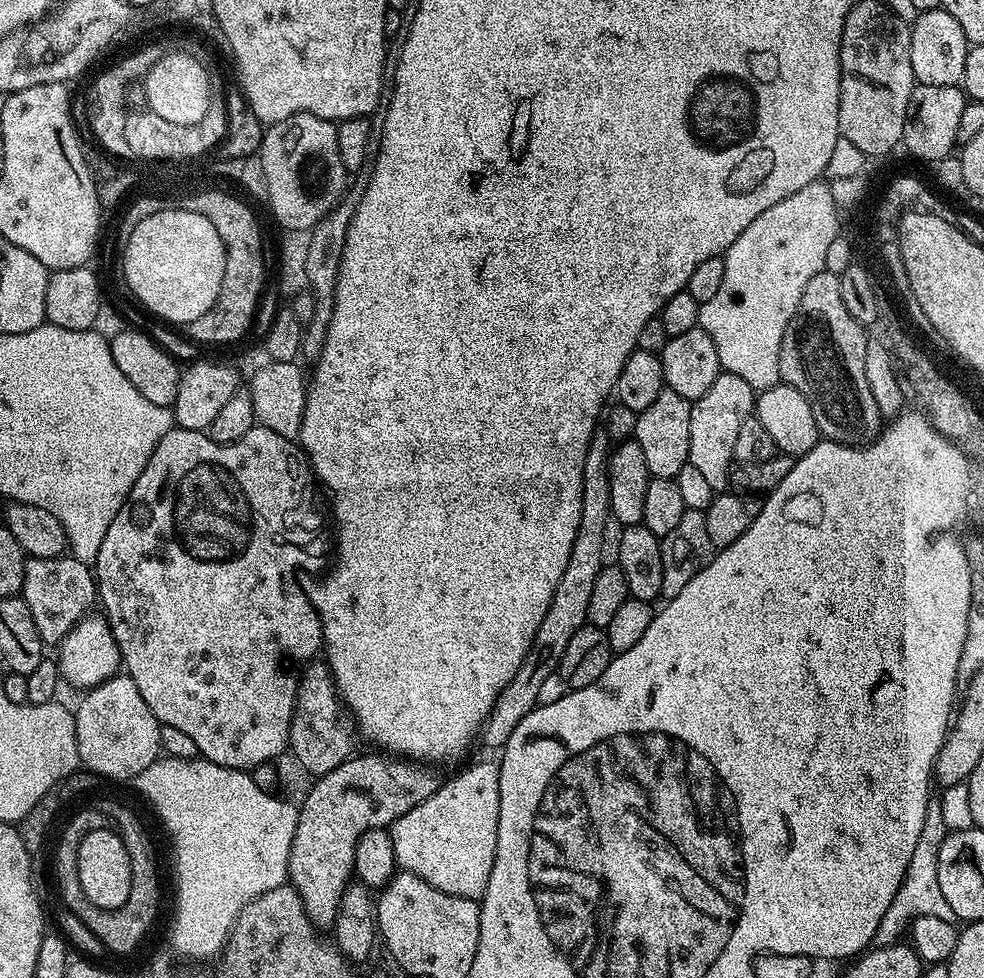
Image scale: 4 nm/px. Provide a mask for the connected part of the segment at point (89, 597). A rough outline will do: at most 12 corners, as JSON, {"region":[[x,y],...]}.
{"region":[[26,559],[22,595],[45,645],[93,611],[93,569]]}

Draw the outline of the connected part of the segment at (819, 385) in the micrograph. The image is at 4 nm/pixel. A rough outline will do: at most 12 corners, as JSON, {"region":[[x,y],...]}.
{"region":[[816,272],[782,338],[780,379],[825,440],[867,444],[882,417],[869,333]]}

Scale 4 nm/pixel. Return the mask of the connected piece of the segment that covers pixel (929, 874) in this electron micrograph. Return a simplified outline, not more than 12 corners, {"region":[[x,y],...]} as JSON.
{"region":[[939,802],[926,822],[877,945],[897,943],[912,921],[957,923],[938,886],[938,850],[949,831]]}

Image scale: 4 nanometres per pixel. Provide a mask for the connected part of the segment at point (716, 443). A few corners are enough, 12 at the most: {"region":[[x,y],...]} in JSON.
{"region":[[721,371],[694,401],[688,463],[719,494],[757,389]]}

